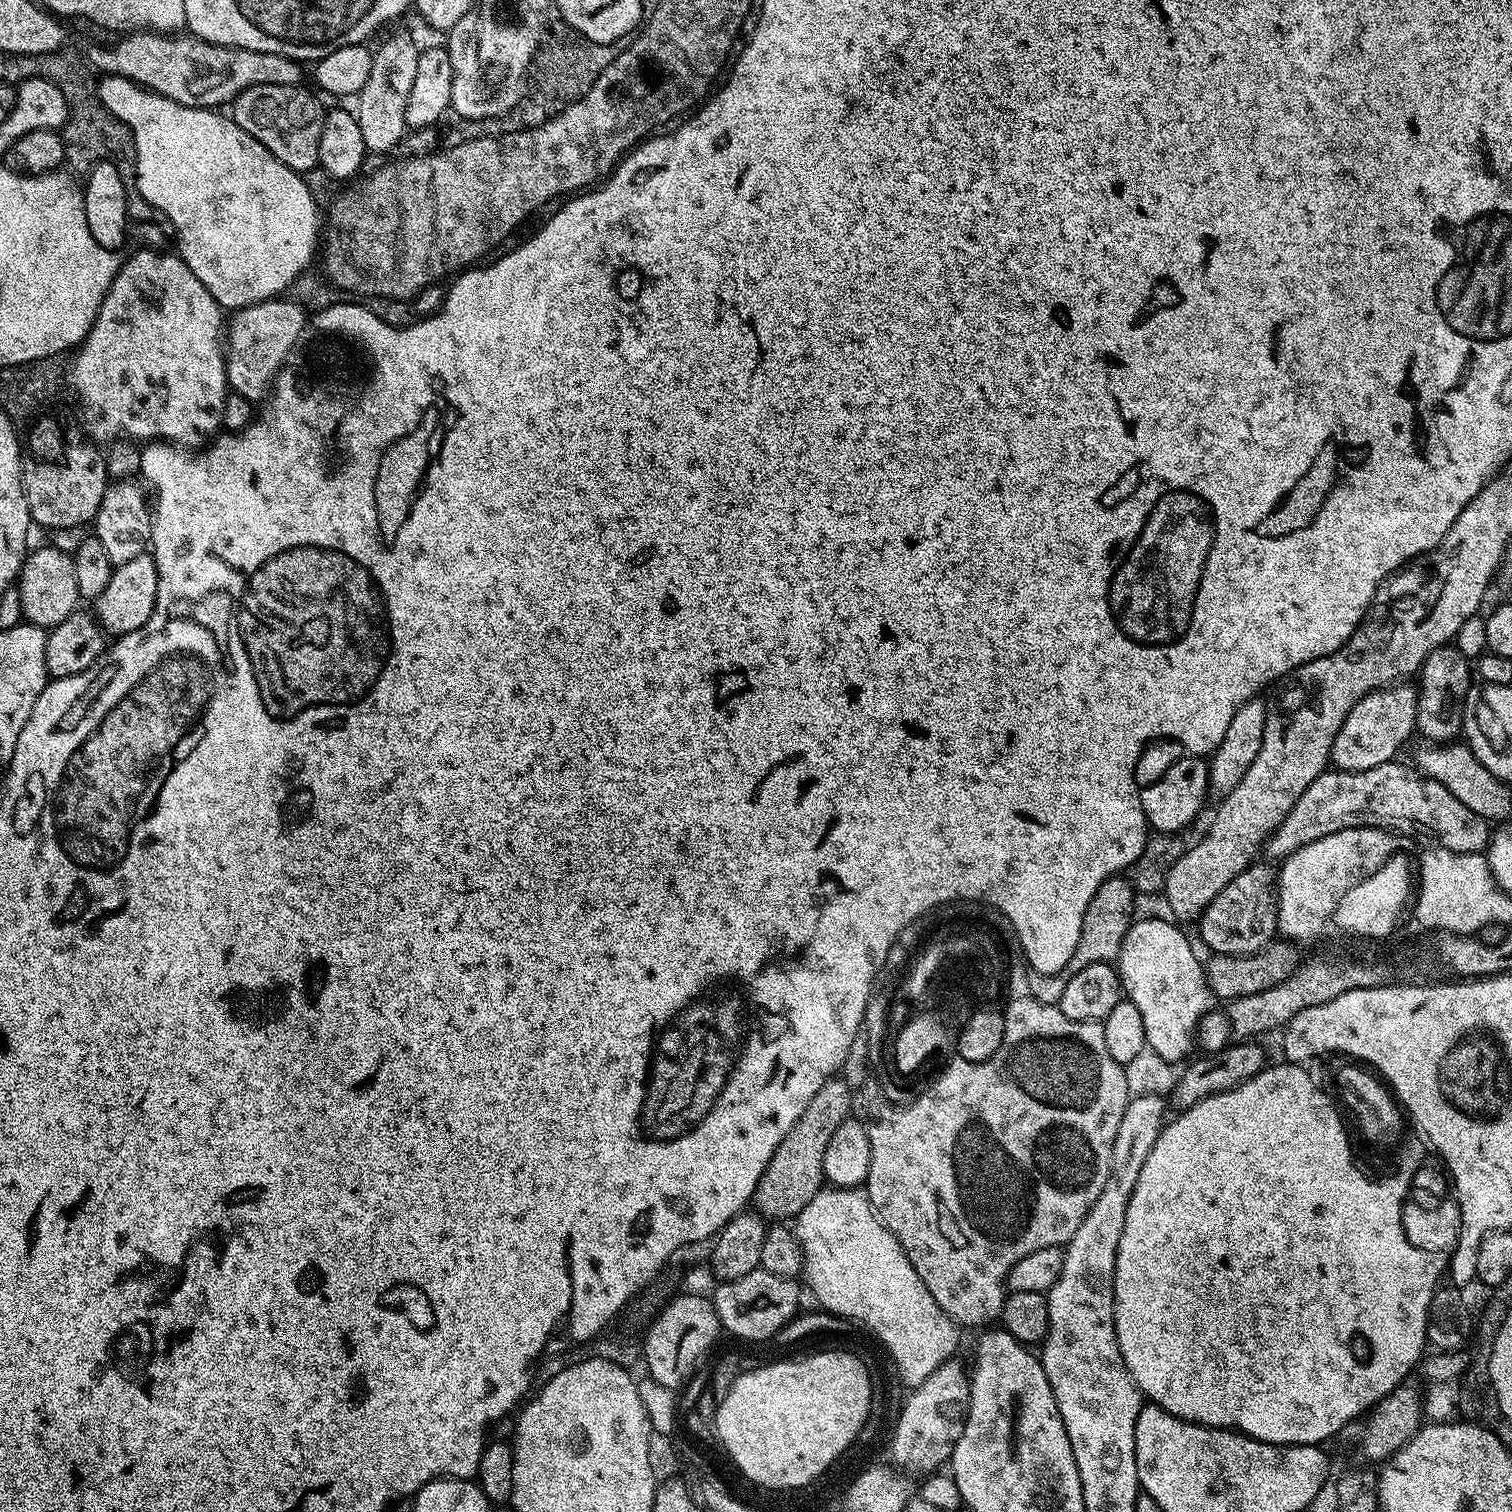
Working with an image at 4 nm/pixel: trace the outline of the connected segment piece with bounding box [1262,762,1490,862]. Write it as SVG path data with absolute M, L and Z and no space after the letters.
M1393 762L1374 766L1374 770L1361 772L1342 772L1339 770L1325 770L1321 776L1314 778L1310 786L1306 786L1302 798L1294 802L1294 810L1282 818L1282 822L1264 842L1263 855L1269 861L1283 862L1288 856L1302 846L1310 846L1310 842L1318 842L1318 838L1326 838L1326 834L1338 834L1338 830L1347 828L1385 828L1388 832L1398 832L1402 836L1409 836L1413 842L1420 842L1428 846L1445 848L1451 852L1478 852L1483 853L1490 843L1490 824L1483 820L1474 810L1462 806L1442 782L1432 780L1421 774L1415 767Z

